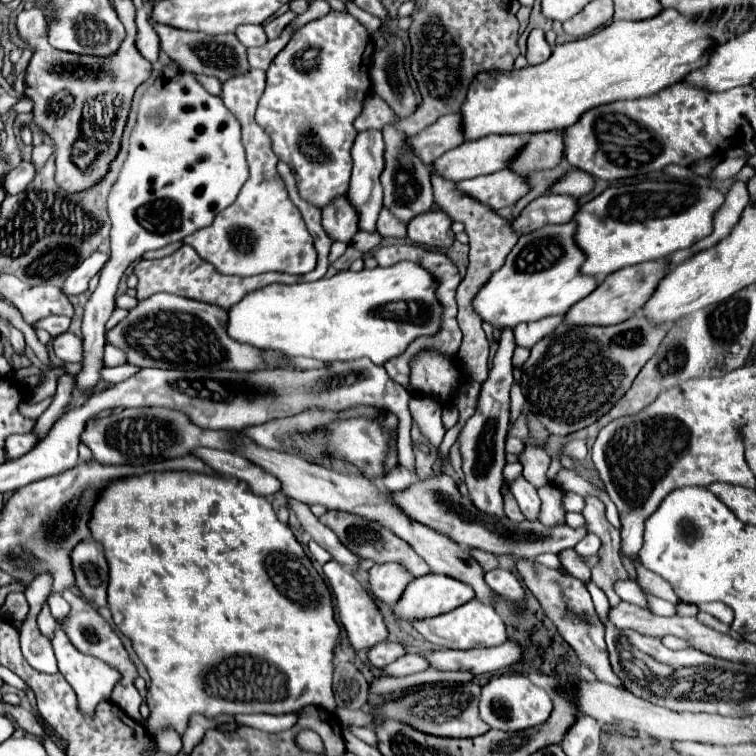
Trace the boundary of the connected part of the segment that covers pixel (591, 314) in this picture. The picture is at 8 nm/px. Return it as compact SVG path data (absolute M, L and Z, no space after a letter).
M643 262L643 264L635 264L629 268L621 268L621 272L613 272L609 274L603 282L599 282L599 286L583 300L579 300L577 304L573 304L567 314L563 316L561 324L579 324L579 326L611 326L623 320L629 320L629 316L633 316L641 304L645 304L645 300L649 300L649 296L653 294L653 288L657 286L657 282L661 280L661 276L665 276L667 266L663 262Z

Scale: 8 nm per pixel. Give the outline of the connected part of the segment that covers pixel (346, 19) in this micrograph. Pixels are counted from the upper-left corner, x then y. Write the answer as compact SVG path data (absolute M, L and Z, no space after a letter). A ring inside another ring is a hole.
M329 12L321 20L313 20L299 28L281 54L275 56L267 70L267 88L257 106L257 124L269 134L273 152L279 160L287 162L297 178L297 190L303 200L323 210L335 198L343 196L349 188L353 158L351 148L357 138L353 126L363 110L363 102L371 92L371 56L375 46L363 24L349 12Z

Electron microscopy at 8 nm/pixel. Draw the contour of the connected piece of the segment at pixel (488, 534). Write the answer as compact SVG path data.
M445 472L431 474L425 480L417 480L401 492L387 492L387 496L393 504L397 504L397 508L407 518L411 518L427 528L433 528L435 532L449 536L463 548L481 548L481 550L493 552L497 556L511 552L511 554L519 554L519 556L525 556L531 560L543 552L559 554L565 548L573 548L589 532L587 524L579 526L579 528L569 528L569 524L565 524L565 522L557 524L557 526L545 526L539 520L513 522L505 516L499 518L499 516L485 514L469 500L469 496L463 496L459 492L457 482Z

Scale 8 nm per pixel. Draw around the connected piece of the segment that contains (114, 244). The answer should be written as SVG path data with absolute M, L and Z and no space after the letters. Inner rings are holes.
M171 64L163 70L163 74L147 88L147 92L141 98L141 108L137 116L135 130L131 134L131 146L129 156L121 168L119 180L115 182L107 204L109 204L109 216L113 222L111 228L111 258L101 270L99 286L91 294L85 316L83 316L83 368L75 376L75 388L71 394L71 402L65 408L65 414L73 408L81 408L91 396L97 384L103 380L103 348L105 348L105 322L109 320L113 308L115 308L115 292L119 278L123 270L131 264L141 260L141 254L147 250L157 250L161 246L167 246L171 242L183 240L185 236L209 226L213 218L231 206L247 180L247 160L245 150L241 144L241 126L237 118L225 108L223 100L219 96L209 94L193 74L183 72L177 64Z

